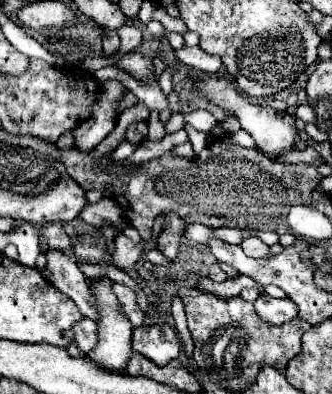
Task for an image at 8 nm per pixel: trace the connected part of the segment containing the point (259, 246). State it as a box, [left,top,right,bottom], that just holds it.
[241,237,269,259]

